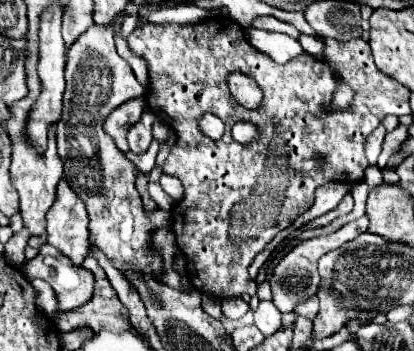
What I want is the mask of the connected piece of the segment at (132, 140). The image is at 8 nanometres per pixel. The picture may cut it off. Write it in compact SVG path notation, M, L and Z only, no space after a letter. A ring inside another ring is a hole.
M145 110L141 116L141 122L135 124L135 128L131 128L131 132L127 134L127 144L133 154L143 154L149 148L149 144L153 140L153 136L151 136L153 122L155 122L155 114Z

